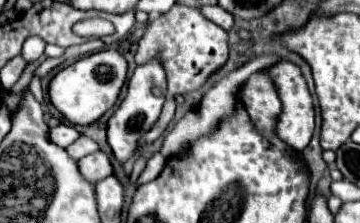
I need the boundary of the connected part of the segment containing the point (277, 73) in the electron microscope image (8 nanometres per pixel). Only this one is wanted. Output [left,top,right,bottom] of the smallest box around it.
[264,61,314,151]

